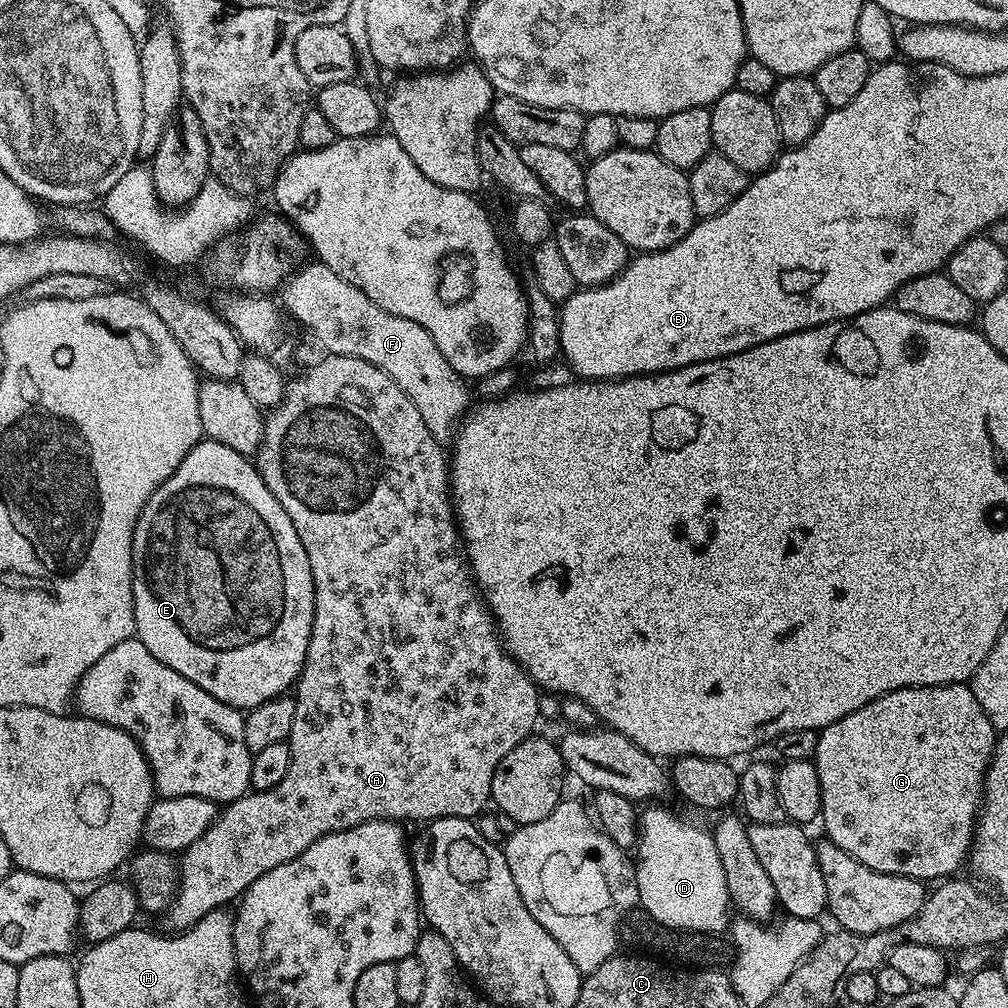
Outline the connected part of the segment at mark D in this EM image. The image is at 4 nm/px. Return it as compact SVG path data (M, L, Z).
M656 806L639 813L640 838L634 849L639 907L671 928L723 933L730 924L730 897L711 831L695 828L664 808L652 807Z

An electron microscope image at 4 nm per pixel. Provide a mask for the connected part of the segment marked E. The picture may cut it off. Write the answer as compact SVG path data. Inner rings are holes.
M207 438L201 439L200 443L195 444L190 450L190 454L186 454L186 458L182 458L178 470L174 470L174 474L170 474L170 478L166 478L166 482L162 482L162 486L158 486L158 490L154 490L154 494L150 494L150 498L134 526L132 535L132 589L134 590L134 622L136 623L135 639L140 640L142 646L146 646L146 650L150 650L150 654L154 654L154 658L158 658L158 662L170 666L170 670L178 670L178 674L182 674L186 678L190 678L190 682L202 686L202 690L206 690L206 694L214 694L214 698L218 698L218 702L226 702L241 710L257 708L262 702L285 695L300 679L300 671L303 670L306 662L306 650L310 646L310 630L314 622L314 602L316 601L316 591L310 574L310 558L306 558L306 546L302 546L302 538L298 538L298 530L294 530L294 522L290 522L290 514L286 514L286 510L282 510L278 498L274 498L274 494L270 494L255 463L249 457L238 454L238 450L230 450L230 446L222 446L222 442L214 442Z

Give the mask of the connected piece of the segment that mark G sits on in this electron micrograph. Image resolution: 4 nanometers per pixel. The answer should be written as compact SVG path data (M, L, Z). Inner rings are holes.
M967 683L899 688L874 698L874 702L854 710L854 714L846 714L846 718L838 718L838 722L819 729L814 763L818 770L818 786L822 790L820 820L822 825L824 824L823 835L831 840L834 846L846 850L846 854L858 858L862 866L870 866L870 870L878 870L882 874L898 874L915 880L936 882L959 873L956 871L963 864L965 867L972 848L976 818L984 795L984 775L988 772L988 763L992 760L992 751L996 749L997 739L998 733L992 725L992 719L986 714L986 710L982 710L982 706L978 706L978 698L974 698Z

